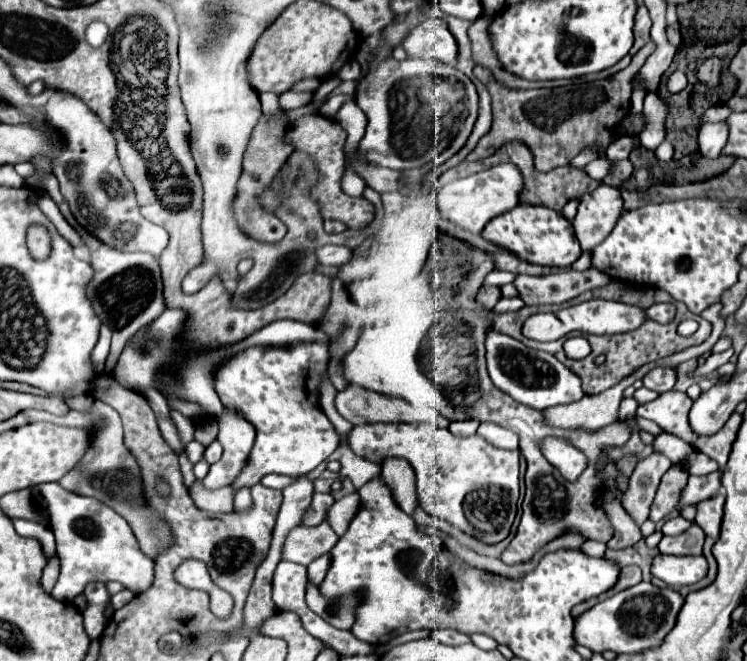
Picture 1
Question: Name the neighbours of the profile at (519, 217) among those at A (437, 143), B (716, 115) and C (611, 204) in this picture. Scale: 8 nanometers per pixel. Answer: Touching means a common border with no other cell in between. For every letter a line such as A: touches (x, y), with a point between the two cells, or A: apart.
A: apart
B: apart
C: touches (576, 238)

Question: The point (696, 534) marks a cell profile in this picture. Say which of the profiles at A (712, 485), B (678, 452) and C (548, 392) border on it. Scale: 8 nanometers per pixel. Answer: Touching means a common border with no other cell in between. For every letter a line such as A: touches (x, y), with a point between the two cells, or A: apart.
A: apart
B: apart
C: apart

